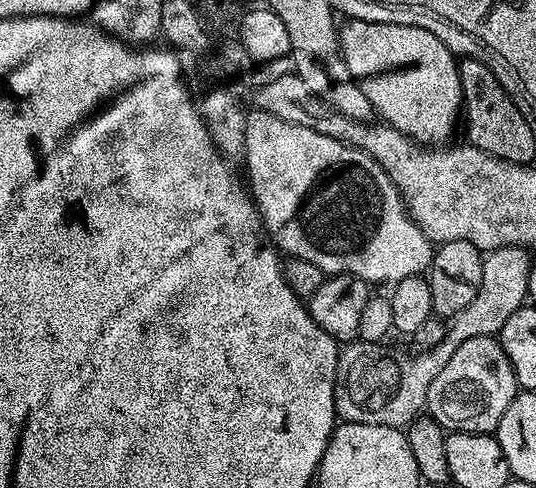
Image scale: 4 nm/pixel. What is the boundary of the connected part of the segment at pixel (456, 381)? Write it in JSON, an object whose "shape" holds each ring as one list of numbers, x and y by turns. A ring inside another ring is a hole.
{"shape":[[488,335,471,337,471,341,463,341,463,345,455,349,455,354,440,371,439,377,431,381,427,411,446,432,487,435,496,432,507,405,511,405,518,390,513,367,500,342]]}

